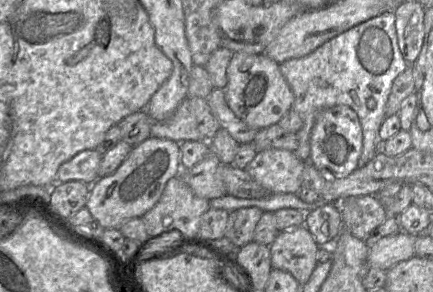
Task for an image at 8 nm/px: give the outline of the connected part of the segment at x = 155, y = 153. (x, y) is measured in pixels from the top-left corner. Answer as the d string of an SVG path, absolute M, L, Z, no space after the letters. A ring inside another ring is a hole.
M151 136L137 146L132 147L129 155L113 174L98 178L90 186L89 199L85 207L105 229L118 228L126 221L132 218L142 217L152 209L160 199L168 180L178 176L181 170L180 144L173 140Z

